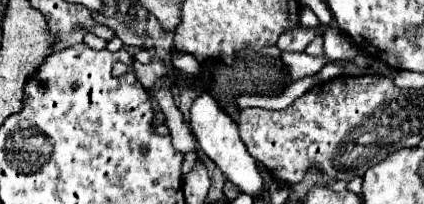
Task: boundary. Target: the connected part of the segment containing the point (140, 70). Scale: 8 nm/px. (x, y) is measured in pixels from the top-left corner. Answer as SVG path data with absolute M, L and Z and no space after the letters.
M153 57L151 65L141 65L137 59L133 59L133 69L135 69L135 75L145 89L153 89L155 81L165 75L165 71L155 71L155 57Z

